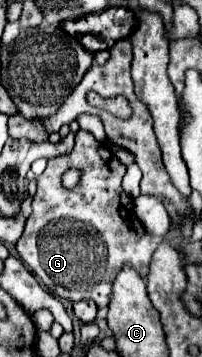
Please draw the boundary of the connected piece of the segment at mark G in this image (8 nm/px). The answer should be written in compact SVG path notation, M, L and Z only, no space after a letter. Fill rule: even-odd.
M79 131L75 137L75 147L69 155L49 159L45 173L37 179L37 193L33 197L33 213L27 219L25 233L17 241L17 253L25 265L45 283L49 291L67 301L93 299L99 309L109 305L111 285L125 263L129 263L141 277L147 277L149 261L161 237L155 237L143 229L133 213L133 199L123 191L121 177L125 175L125 165L115 157L113 151L105 149L89 131ZM69 169L79 169L81 177L73 189L61 185L61 175Z

